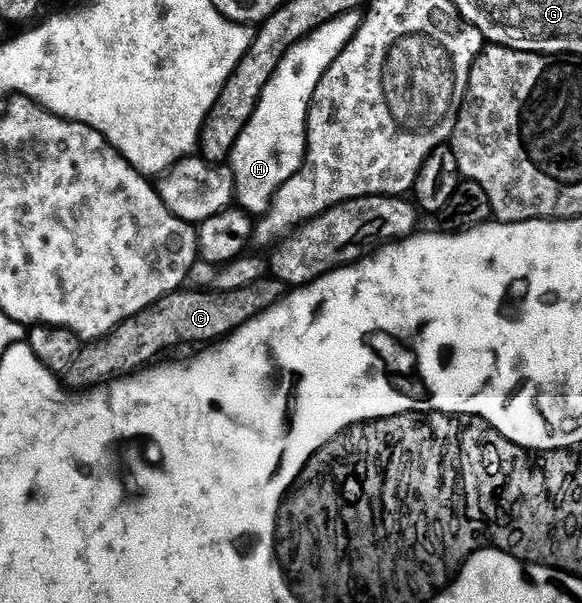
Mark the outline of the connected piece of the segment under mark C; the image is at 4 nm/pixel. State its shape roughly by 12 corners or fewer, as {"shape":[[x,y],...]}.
{"shape":[[265,277],[173,291],[87,342],[67,388],[141,372],[173,343],[213,345],[280,302]]}

